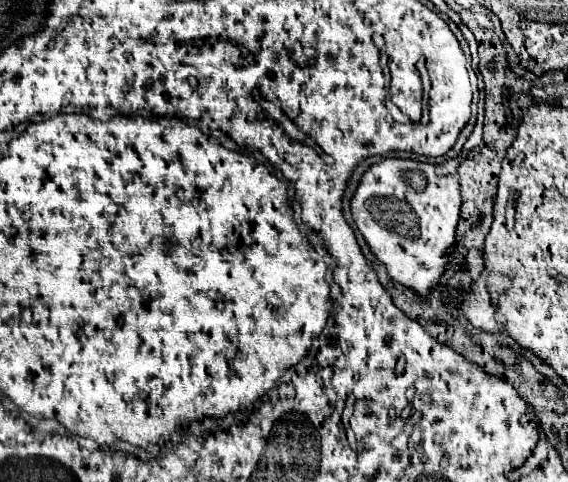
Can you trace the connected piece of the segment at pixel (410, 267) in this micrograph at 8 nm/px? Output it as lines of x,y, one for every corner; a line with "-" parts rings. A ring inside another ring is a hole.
479,111
477,125
467,139
459,157
445,161
443,165
403,161
403,159
383,159
375,163
361,179
359,189
351,199
353,219
369,243
375,257
385,263
387,273
393,281
401,283
407,289
413,289
417,295
427,297
445,273
445,251
455,241
455,229
461,213
461,189
457,167
465,155
483,141
483,111
-
407,171
421,171
427,177
427,187
415,191
405,183
403,175

